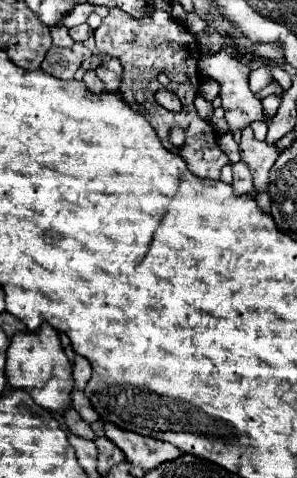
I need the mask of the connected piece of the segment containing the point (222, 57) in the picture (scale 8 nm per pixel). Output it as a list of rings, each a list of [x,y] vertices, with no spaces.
[[[221,35],[223,39],[223,47],[213,53],[213,55],[207,55],[205,59],[199,61],[199,71],[209,75],[211,79],[215,79],[221,87],[221,107],[225,109],[225,119],[229,123],[229,129],[243,129],[245,125],[253,123],[253,121],[271,121],[271,117],[265,115],[263,111],[263,105],[261,101],[251,93],[249,89],[249,73],[251,73],[251,61],[243,61],[243,53],[237,49],[235,41],[231,35]]]

